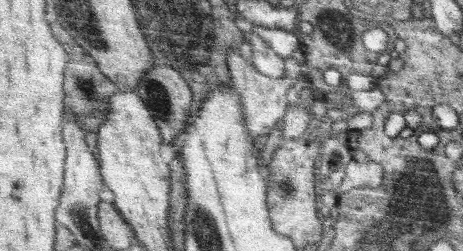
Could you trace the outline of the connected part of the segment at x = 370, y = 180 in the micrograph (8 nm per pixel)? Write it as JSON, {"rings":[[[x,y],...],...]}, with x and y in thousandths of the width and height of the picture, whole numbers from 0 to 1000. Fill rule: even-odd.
{"rings":[[[758,633],[747,661],[747,681],[737,733],[719,757],[728,781],[758,753],[778,753],[780,745],[825,741],[825,713],[832,709],[834,677],[821,649],[797,641],[778,649]]]}

